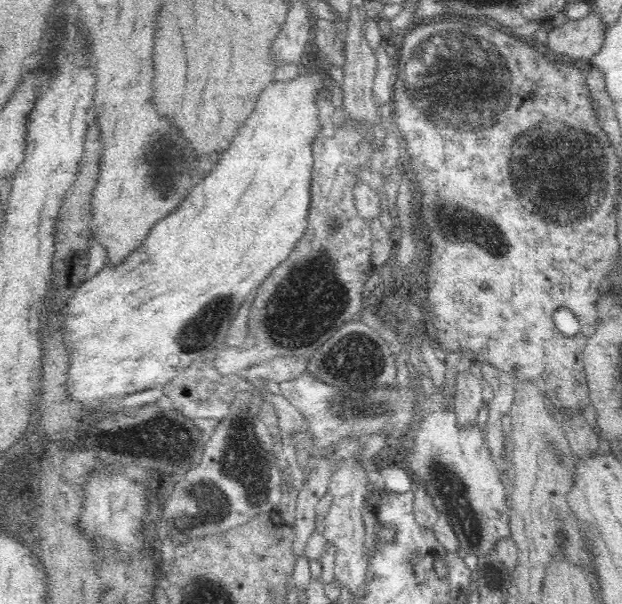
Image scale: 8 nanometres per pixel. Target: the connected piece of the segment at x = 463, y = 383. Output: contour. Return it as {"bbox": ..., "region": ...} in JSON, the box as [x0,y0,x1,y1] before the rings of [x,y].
{"bbox":[453,367,483,424],"region":[[[469,367],[456,374],[455,388],[453,401],[457,424],[477,423],[477,412],[483,402],[483,396],[481,396],[481,382],[477,380],[477,376],[469,370]]]}

